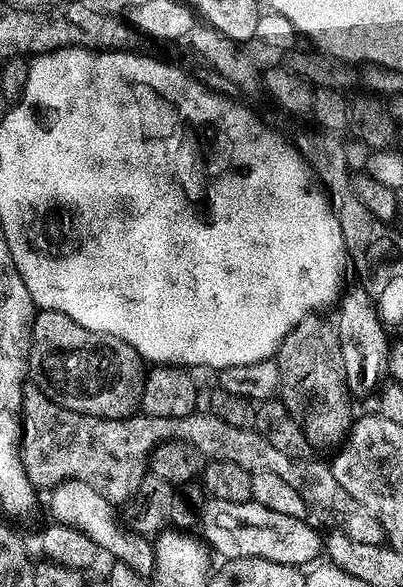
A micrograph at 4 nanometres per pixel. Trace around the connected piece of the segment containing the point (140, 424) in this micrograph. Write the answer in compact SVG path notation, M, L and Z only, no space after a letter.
M29 381L26 382L21 392L21 464L25 466L25 472L29 478L30 483L33 484L34 488L41 489L52 489L60 485L64 479L74 479L75 481L85 481L87 484L94 486L109 502L113 505L124 505L125 502L130 499L134 493L139 489L139 485L145 480L146 474L149 469L149 455L155 448L161 443L166 443L169 439L182 439L187 441L191 445L195 445L195 449L199 449L201 454L205 456L206 460L212 461L218 459L219 461L231 461L235 465L239 465L243 469L248 471L259 473L275 473L278 477L283 477L283 481L287 481L291 486L294 487L299 493L299 497L303 497L303 501L309 506L310 512L315 516L318 515L325 523L330 523L330 528L342 531L347 537L351 537L351 541L360 541L367 545L379 545L385 543L385 530L383 525L379 525L379 521L371 512L365 510L359 501L355 501L351 497L351 493L347 493L347 489L343 489L343 485L339 485L339 481L335 481L335 473L333 472L332 466L328 462L320 463L317 457L310 457L307 459L292 459L287 457L287 453L282 453L280 449L275 449L275 445L271 445L271 441L267 441L267 437L263 437L261 432L254 429L248 431L247 429L238 429L235 425L227 425L227 421L223 421L218 415L215 414L198 414L194 413L187 417L151 417L144 413L138 413L131 415L127 419L104 419L103 417L91 417L90 415L84 415L83 413L75 413L71 409L63 409L55 401L51 401L51 397L47 397L47 393L43 393L43 389L39 389L37 384Z

